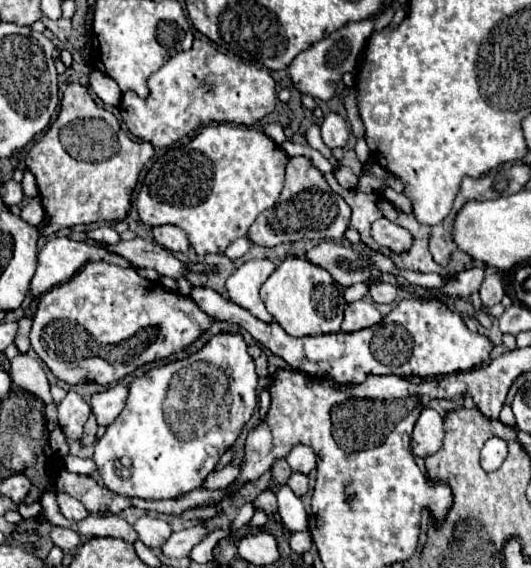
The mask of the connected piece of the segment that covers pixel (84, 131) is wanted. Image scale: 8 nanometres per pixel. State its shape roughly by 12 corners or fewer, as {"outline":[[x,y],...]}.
{"outline":[[87,87],[25,157],[43,235],[121,221],[155,147]]}

